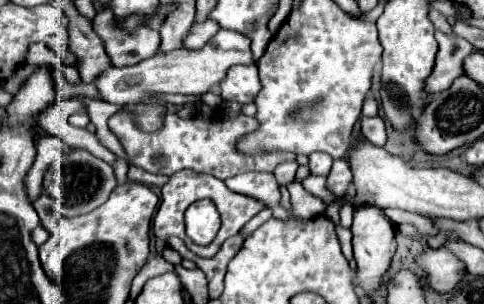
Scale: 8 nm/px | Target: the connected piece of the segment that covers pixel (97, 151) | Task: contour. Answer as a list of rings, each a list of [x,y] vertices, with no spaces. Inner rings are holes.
[[[60,99],[54,101],[52,106],[44,108],[34,120],[36,120],[36,124],[44,132],[52,136],[58,136],[68,146],[72,146],[72,148],[76,148],[76,146],[80,148],[82,146],[88,152],[92,152],[94,156],[104,158],[108,164],[114,164],[116,162],[116,154],[112,154],[110,150],[102,146],[94,133],[90,133],[89,131],[76,131],[68,123],[68,116],[70,114],[76,114],[76,112],[86,112],[86,108],[84,108],[84,104],[80,100]]]

